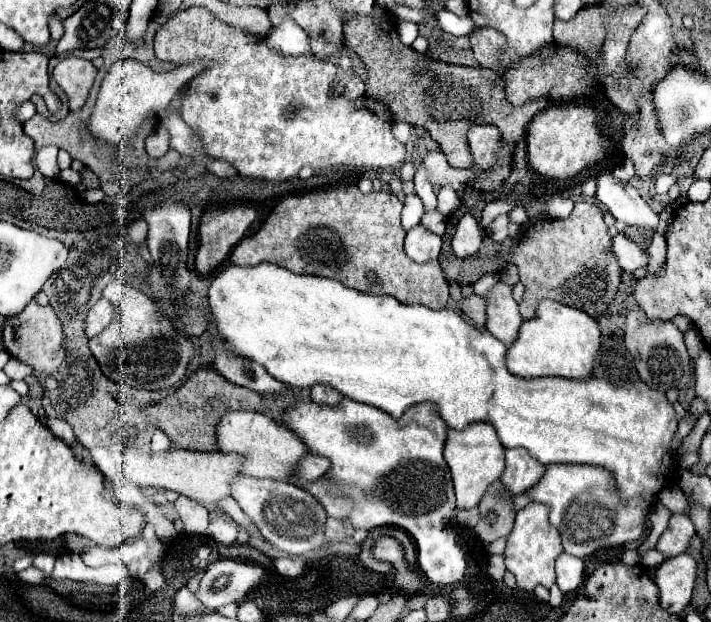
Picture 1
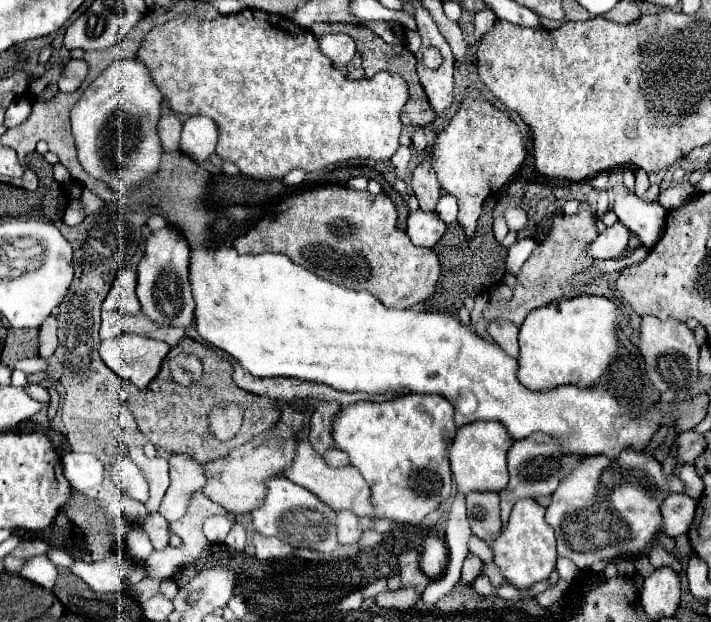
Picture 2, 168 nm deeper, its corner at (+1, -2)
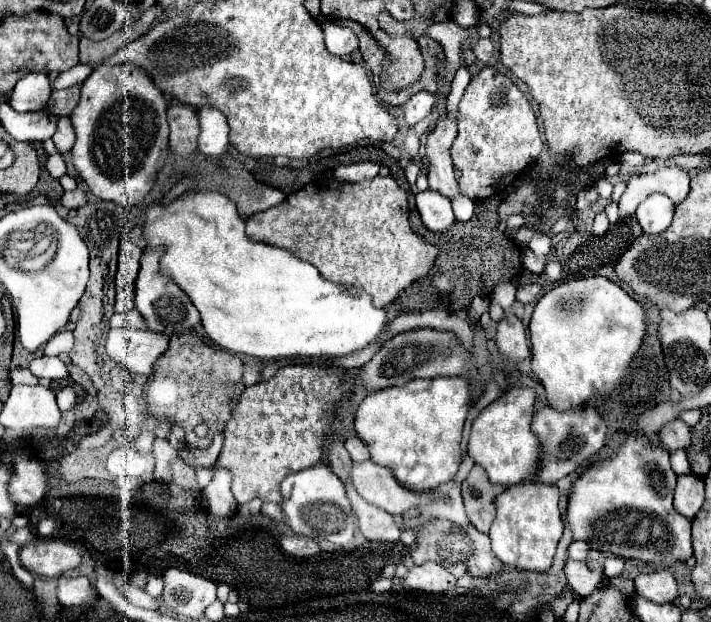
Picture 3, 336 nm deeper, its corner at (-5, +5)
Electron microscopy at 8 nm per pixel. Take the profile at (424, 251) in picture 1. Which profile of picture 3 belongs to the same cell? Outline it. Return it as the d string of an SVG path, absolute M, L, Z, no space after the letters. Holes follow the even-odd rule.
M428 189L422 193L416 193L416 207L418 207L424 227L428 227L430 231L442 233L456 221L454 213L452 213L450 199L442 197L436 191Z

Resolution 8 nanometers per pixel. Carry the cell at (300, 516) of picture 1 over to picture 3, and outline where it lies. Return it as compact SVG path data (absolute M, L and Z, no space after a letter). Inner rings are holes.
M320 463L310 469L290 473L280 483L280 493L282 493L280 509L284 513L284 525L290 527L296 535L326 539L336 545L346 545L352 541L356 533L356 517L346 499L344 483L326 465Z

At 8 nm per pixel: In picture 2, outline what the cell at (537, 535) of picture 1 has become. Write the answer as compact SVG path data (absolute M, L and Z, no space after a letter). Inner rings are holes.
M534 498L518 500L510 512L508 524L490 546L494 552L494 564L500 568L502 576L520 590L548 578L556 566L554 528L544 520L544 512L546 508L540 506Z

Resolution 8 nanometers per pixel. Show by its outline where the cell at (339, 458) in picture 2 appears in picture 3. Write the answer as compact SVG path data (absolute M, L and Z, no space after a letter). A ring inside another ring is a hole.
M358 437L346 439L346 441L344 441L344 447L346 447L346 451L350 453L352 461L366 461L366 459L370 459L368 447L366 447Z

